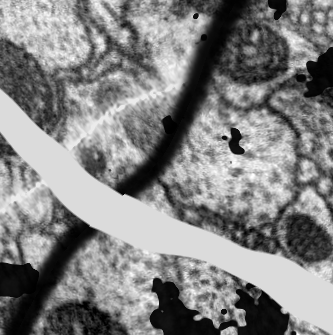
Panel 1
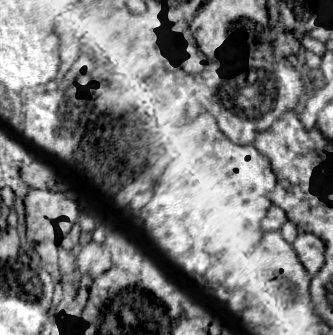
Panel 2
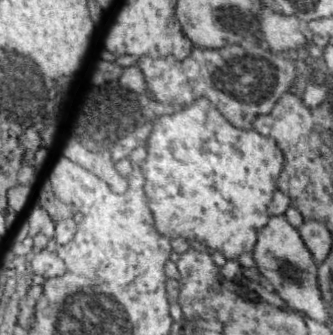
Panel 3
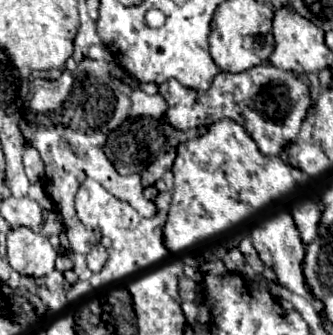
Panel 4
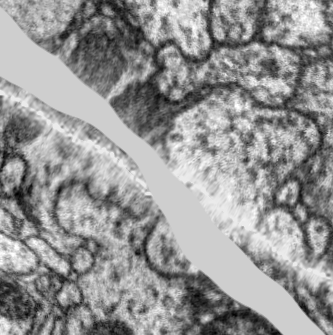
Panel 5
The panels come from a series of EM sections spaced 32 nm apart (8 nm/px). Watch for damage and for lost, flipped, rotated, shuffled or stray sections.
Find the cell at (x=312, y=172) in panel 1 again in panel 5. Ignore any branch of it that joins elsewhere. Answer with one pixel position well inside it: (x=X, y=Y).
(x=289, y=194)

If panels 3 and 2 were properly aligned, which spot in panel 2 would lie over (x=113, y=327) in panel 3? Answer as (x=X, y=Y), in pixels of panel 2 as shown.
(x=150, y=324)

